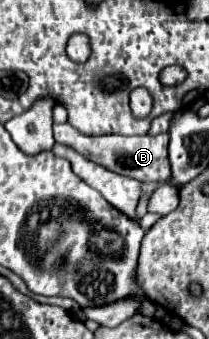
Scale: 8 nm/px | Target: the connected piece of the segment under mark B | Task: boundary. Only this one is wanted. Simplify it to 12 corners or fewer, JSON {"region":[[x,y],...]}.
{"region":[[53,124],[56,143],[141,183],[171,173],[167,133],[79,133]]}

